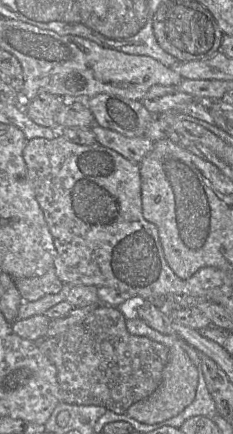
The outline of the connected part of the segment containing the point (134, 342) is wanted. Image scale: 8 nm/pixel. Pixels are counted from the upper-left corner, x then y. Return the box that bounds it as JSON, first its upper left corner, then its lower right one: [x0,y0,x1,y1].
[38,301,169,414]

